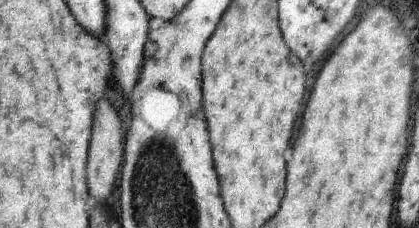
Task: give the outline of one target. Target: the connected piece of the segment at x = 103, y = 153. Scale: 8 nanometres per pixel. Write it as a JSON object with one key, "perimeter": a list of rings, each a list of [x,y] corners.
{"perimeter":[[[102,98],[96,104],[94,110],[94,126],[92,126],[92,140],[90,140],[90,150],[88,150],[88,190],[90,196],[94,198],[96,204],[106,204],[108,197],[114,189],[114,182],[119,176],[118,172],[124,160],[125,146],[125,120],[111,106],[106,98]]]}

